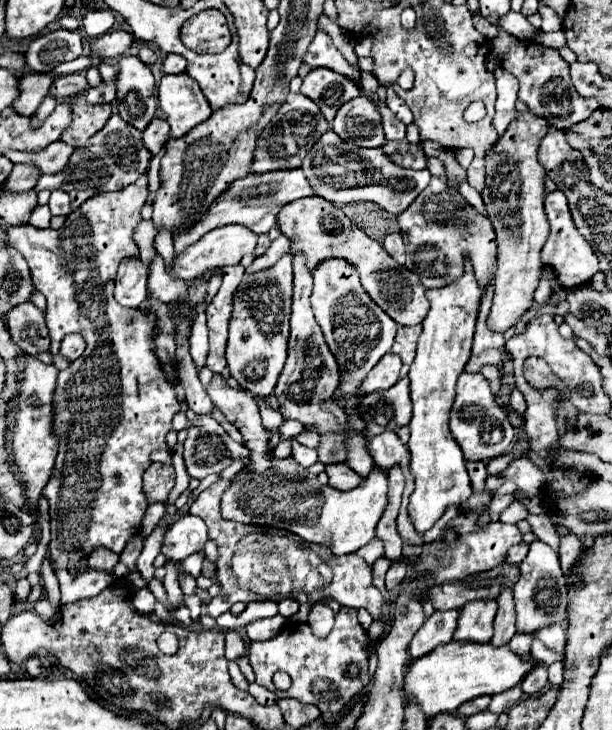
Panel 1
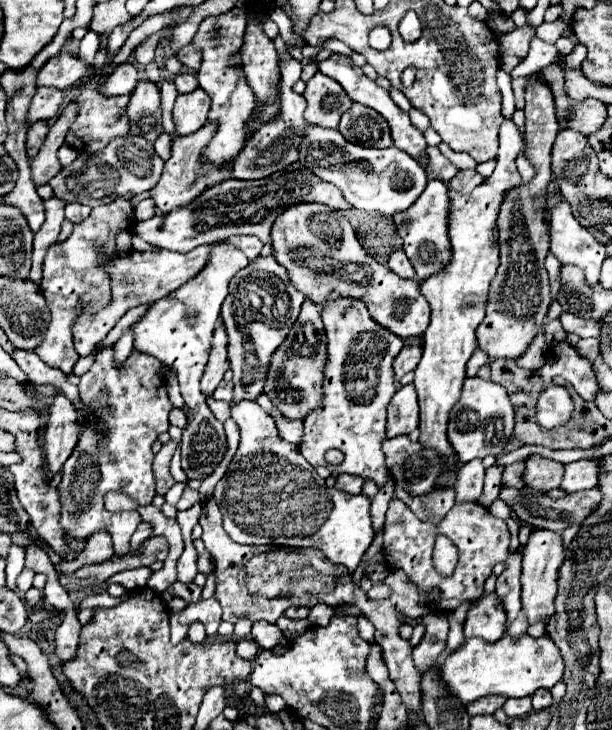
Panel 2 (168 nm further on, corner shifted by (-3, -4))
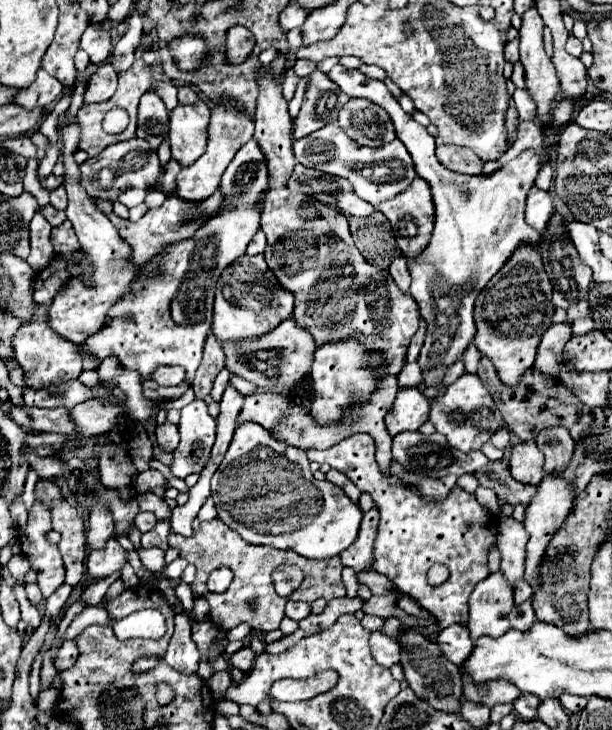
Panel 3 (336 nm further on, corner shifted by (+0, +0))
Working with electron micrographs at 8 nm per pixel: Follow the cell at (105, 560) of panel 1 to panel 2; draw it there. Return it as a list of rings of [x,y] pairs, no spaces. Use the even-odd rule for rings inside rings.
[[[96,532],[86,540],[86,546],[78,558],[74,558],[70,562],[60,560],[60,570],[74,572],[76,568],[80,568],[84,564],[100,564],[100,562],[108,562],[112,558],[114,558],[114,550],[112,550],[112,540],[110,540],[108,532]]]

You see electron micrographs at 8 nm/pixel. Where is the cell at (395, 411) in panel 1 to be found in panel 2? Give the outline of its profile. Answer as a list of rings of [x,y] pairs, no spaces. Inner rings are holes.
[[[400,386],[388,404],[388,424],[386,436],[394,438],[398,434],[410,434],[418,428],[418,400],[414,386]]]

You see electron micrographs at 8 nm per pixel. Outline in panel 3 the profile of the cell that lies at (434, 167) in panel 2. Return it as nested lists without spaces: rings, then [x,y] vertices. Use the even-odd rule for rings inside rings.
[[[439,146],[437,158],[443,166],[461,174],[483,174],[483,162],[469,150],[461,146]]]

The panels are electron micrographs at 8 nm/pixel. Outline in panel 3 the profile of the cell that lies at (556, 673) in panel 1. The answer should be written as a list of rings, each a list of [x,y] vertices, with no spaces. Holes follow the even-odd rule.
[[[561,696],[559,702],[561,702],[563,708],[569,710],[569,712],[581,712],[581,710],[585,708],[585,704],[587,704],[587,698],[579,698],[579,696]]]

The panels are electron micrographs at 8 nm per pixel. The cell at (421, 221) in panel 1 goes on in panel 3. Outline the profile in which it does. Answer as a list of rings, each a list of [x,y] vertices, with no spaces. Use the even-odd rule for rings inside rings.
[[[421,178],[413,180],[409,184],[409,188],[405,188],[399,196],[381,202],[377,210],[387,216],[391,228],[395,230],[397,244],[399,244],[401,252],[405,256],[409,256],[409,258],[419,256],[423,252],[423,248],[429,244],[429,236],[433,232],[433,222],[435,222],[435,210],[433,210],[433,200],[431,200],[429,184],[425,184],[425,180],[421,180]]]

